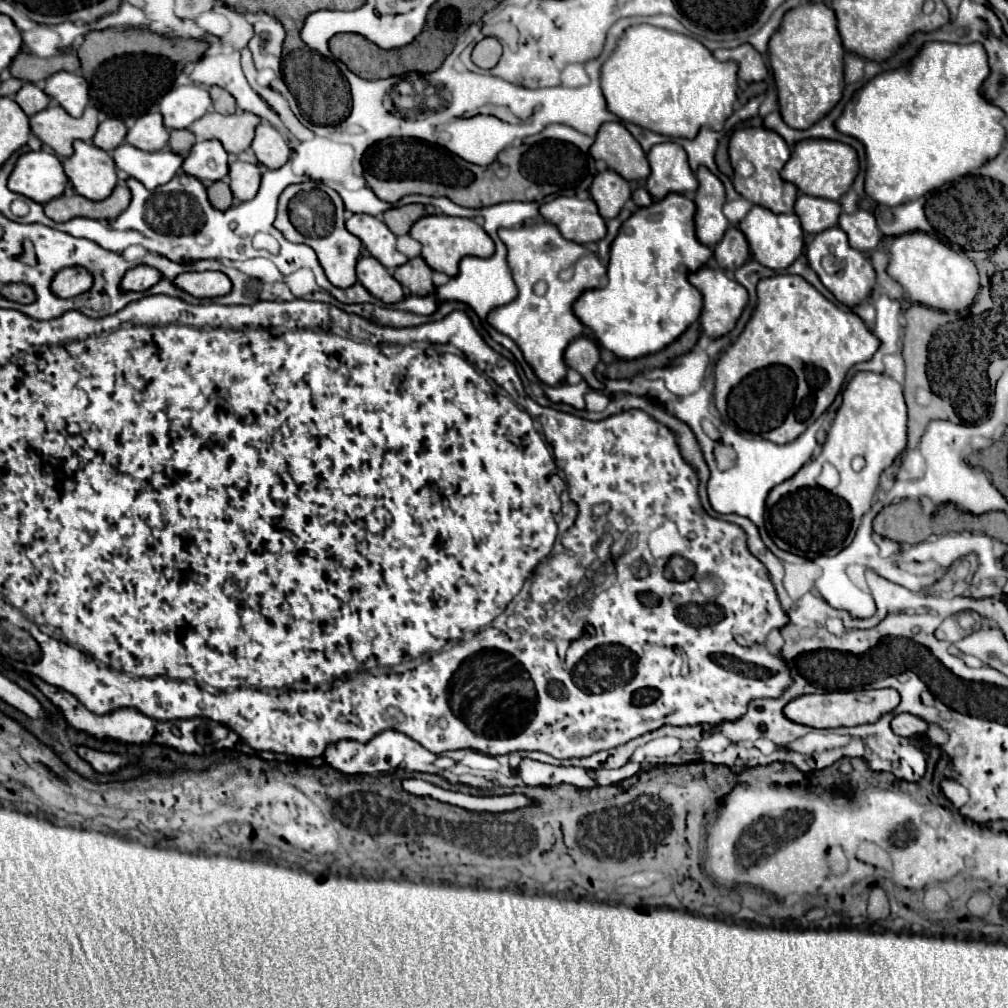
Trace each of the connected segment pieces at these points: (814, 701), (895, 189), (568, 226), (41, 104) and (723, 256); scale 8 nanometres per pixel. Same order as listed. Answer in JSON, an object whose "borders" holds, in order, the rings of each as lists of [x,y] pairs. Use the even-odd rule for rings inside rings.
{"borders":[[[[893,688],[883,690],[861,690],[861,692],[825,692],[825,694],[803,694],[791,700],[783,714],[791,722],[805,724],[811,728],[839,728],[839,726],[857,726],[879,720],[881,714],[891,712],[899,704],[899,694]]],[[[929,42],[913,60],[909,70],[901,68],[883,72],[855,92],[835,126],[839,132],[861,140],[865,146],[867,196],[885,206],[899,206],[943,186],[945,182],[955,182],[963,174],[971,174],[971,170],[977,170],[987,160],[995,158],[1005,142],[1005,128],[1001,124],[1005,114],[979,94],[979,88],[987,76],[989,64],[981,44],[961,46]]],[[[560,195],[547,204],[541,204],[539,214],[557,226],[563,238],[575,244],[599,242],[607,234],[605,220],[591,198],[581,200],[576,196]]],[[[23,84],[21,90],[15,94],[15,102],[27,116],[33,116],[49,106],[49,96],[35,84]]],[[[731,226],[723,240],[715,246],[715,260],[719,264],[719,268],[723,270],[737,270],[739,266],[743,266],[749,260],[749,244],[743,236],[743,232],[735,226]]]]}

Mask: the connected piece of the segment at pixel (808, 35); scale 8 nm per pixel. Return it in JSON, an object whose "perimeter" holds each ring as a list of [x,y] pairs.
{"perimeter":[[[809,2],[789,10],[779,30],[769,40],[769,62],[777,84],[779,114],[787,126],[807,130],[841,100],[845,48],[837,32],[835,12],[823,2]]]}

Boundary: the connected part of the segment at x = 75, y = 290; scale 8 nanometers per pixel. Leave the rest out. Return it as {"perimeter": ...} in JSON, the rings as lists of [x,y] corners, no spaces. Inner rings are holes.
{"perimeter":[[[63,268],[51,280],[51,292],[59,298],[75,298],[81,292],[87,292],[93,284],[91,274],[85,268]]]}

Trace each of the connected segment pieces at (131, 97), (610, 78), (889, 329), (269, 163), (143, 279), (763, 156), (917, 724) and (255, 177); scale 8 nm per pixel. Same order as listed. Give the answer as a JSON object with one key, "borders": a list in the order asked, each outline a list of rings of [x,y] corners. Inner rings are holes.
{"borders":[[[[145,28],[89,32],[77,48],[83,78],[91,86],[93,106],[111,118],[131,118],[145,114],[155,102],[167,94],[187,62],[195,62],[207,50],[205,40],[163,38]]],[[[651,24],[631,26],[601,68],[607,106],[621,120],[671,138],[695,138],[701,128],[721,130],[737,100],[737,64],[719,62],[691,36]]],[[[879,300],[875,302],[875,310],[877,310],[877,320],[875,320],[875,328],[873,328],[873,334],[879,338],[881,346],[879,350],[875,352],[875,356],[869,360],[869,362],[863,362],[863,364],[857,364],[853,370],[871,370],[871,372],[883,372],[883,362],[881,358],[885,354],[901,354],[903,358],[903,336],[905,336],[905,324],[907,320],[903,322],[904,329],[901,330],[901,324],[899,324],[899,302],[887,302],[887,300]]],[[[261,122],[255,128],[251,150],[255,152],[257,162],[271,170],[281,168],[289,160],[289,154],[291,154],[287,140],[269,122]]],[[[133,266],[125,276],[123,276],[123,282],[121,282],[121,290],[127,290],[127,292],[145,292],[149,290],[153,284],[157,284],[161,278],[161,274],[151,268],[151,266]]],[[[743,128],[743,130],[735,130],[735,134],[731,136],[731,142],[729,142],[729,158],[731,158],[731,164],[733,168],[737,166],[739,160],[749,160],[753,166],[755,166],[755,174],[749,176],[749,178],[741,178],[739,174],[735,174],[733,178],[733,186],[735,190],[745,198],[749,200],[751,204],[757,204],[757,206],[763,206],[775,214],[793,214],[793,204],[795,204],[795,198],[797,198],[797,188],[791,186],[789,182],[781,180],[779,176],[779,170],[787,164],[789,160],[789,146],[785,144],[785,140],[767,130],[767,128]]],[[[897,714],[897,716],[891,720],[891,730],[893,730],[897,736],[905,736],[905,738],[921,736],[921,734],[925,734],[927,728],[929,728],[929,724],[923,722],[923,720],[919,720],[919,718],[913,716],[913,714]]],[[[235,160],[229,164],[229,186],[231,192],[237,200],[251,200],[257,190],[259,190],[259,182],[261,182],[261,172],[255,164],[249,162],[241,162]]]]}

